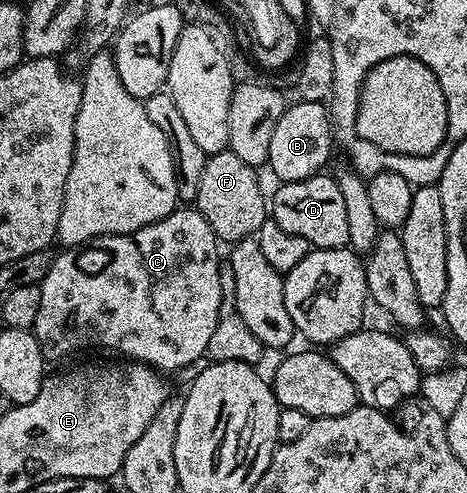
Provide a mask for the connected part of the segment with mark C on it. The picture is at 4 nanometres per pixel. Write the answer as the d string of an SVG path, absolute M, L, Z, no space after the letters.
M178 208L163 220L147 224L130 234L108 235L108 242L109 263L94 274L81 270L76 249L62 249L62 254L54 257L40 285L39 316L35 316L32 329L46 360L65 358L76 350L102 346L105 350L121 354L117 356L145 363L157 371L180 372L193 360L205 356L221 307L219 268L223 254L217 251L219 240L211 224L207 224L195 208Z

